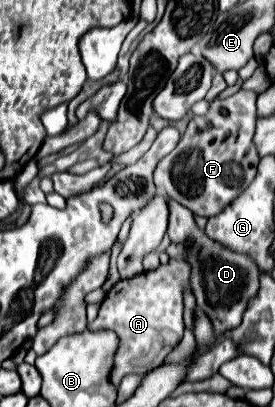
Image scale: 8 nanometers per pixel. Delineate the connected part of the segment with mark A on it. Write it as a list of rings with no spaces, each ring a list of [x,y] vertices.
[[[170,260],[156,270],[142,272],[128,280],[120,280],[100,304],[98,318],[88,324],[88,330],[112,330],[118,334],[118,348],[112,368],[112,384],[120,386],[128,374],[146,374],[160,366],[160,362],[180,344],[184,332],[182,320],[182,290],[188,288],[190,266],[186,260]]]

